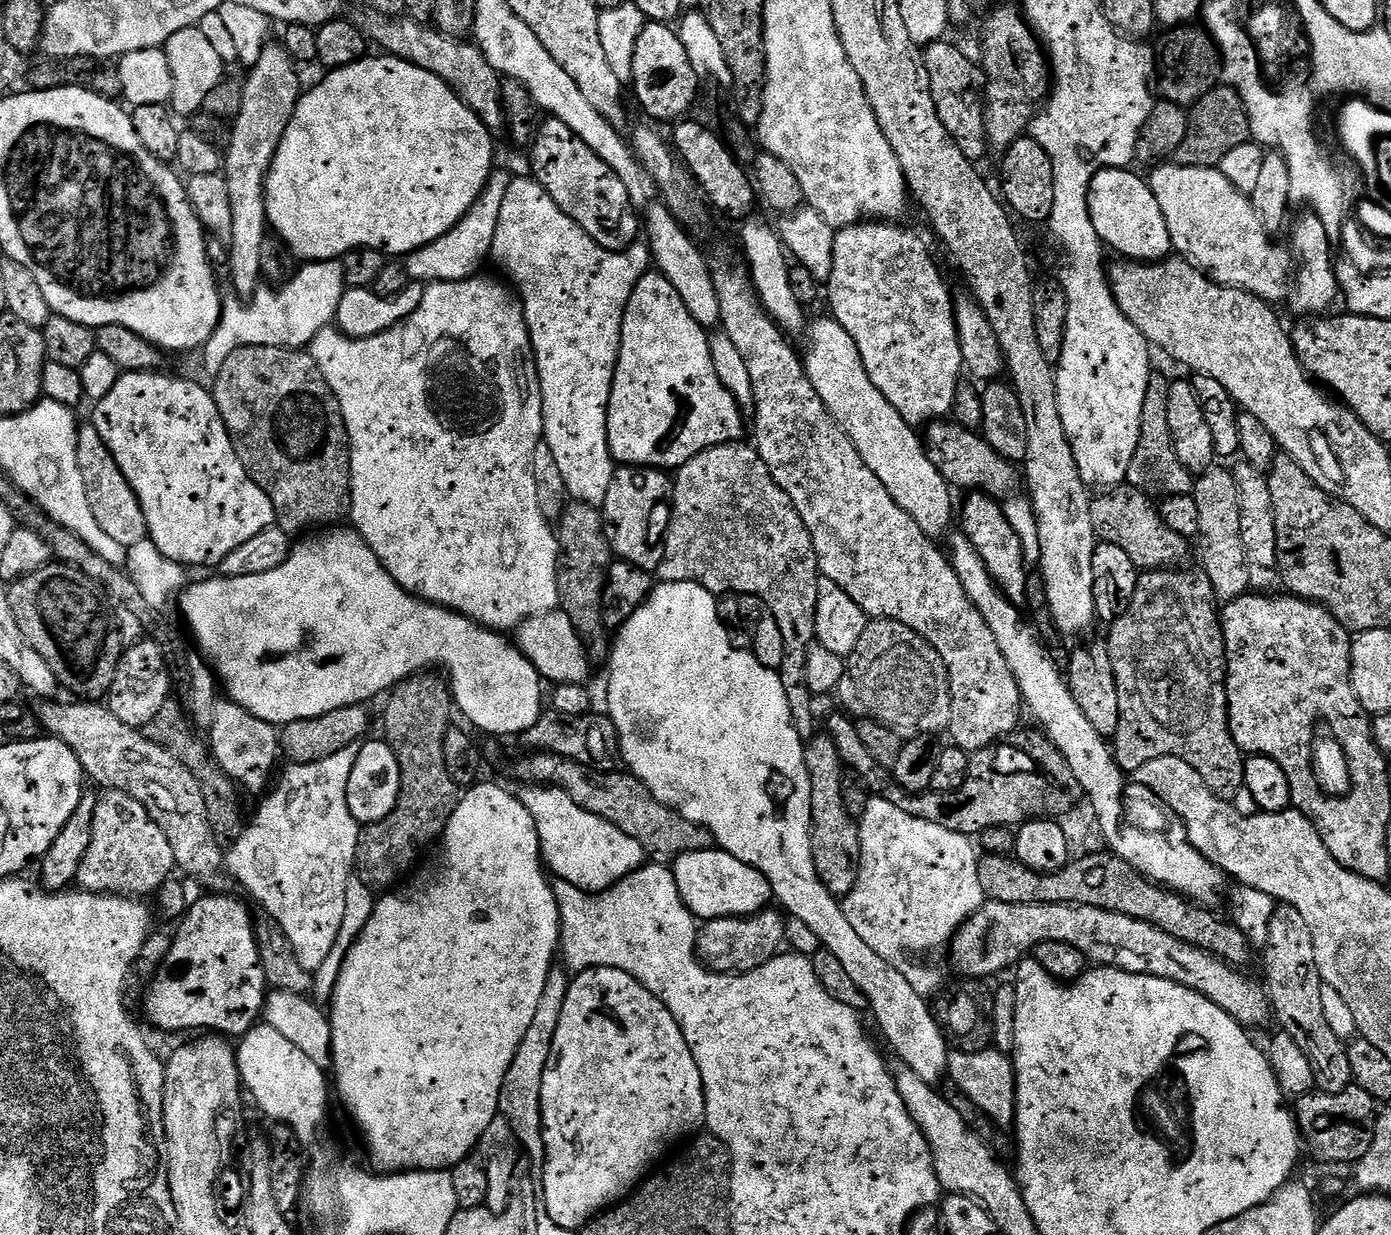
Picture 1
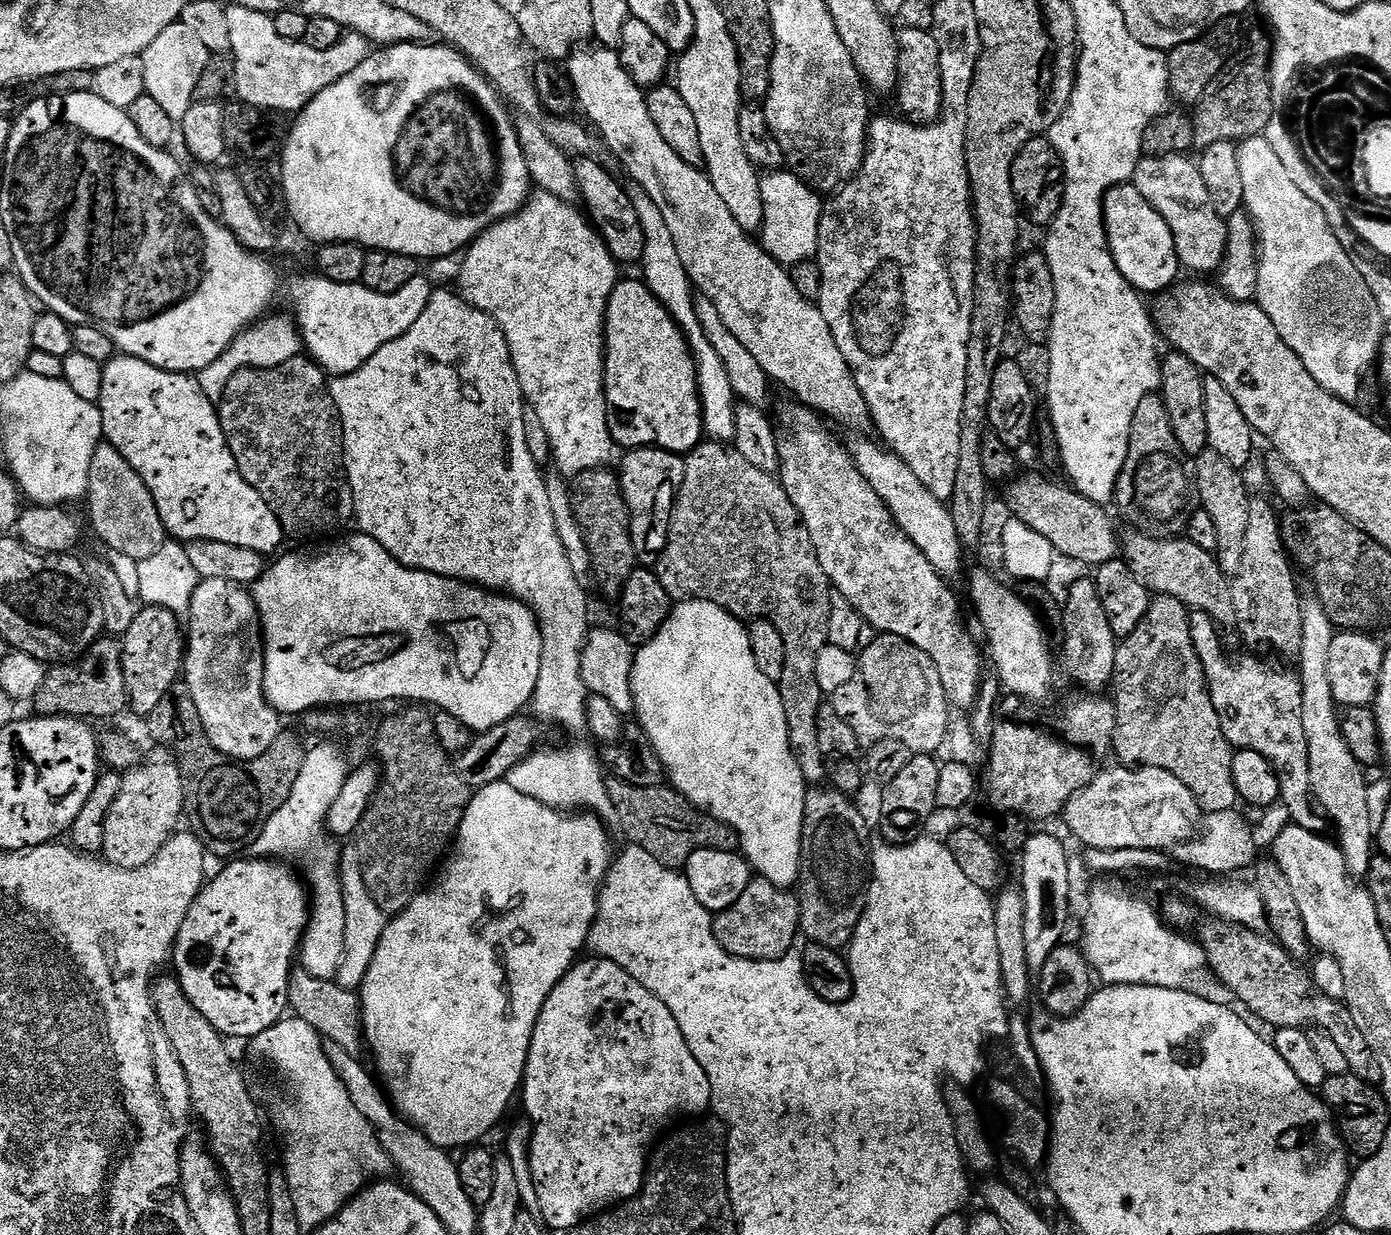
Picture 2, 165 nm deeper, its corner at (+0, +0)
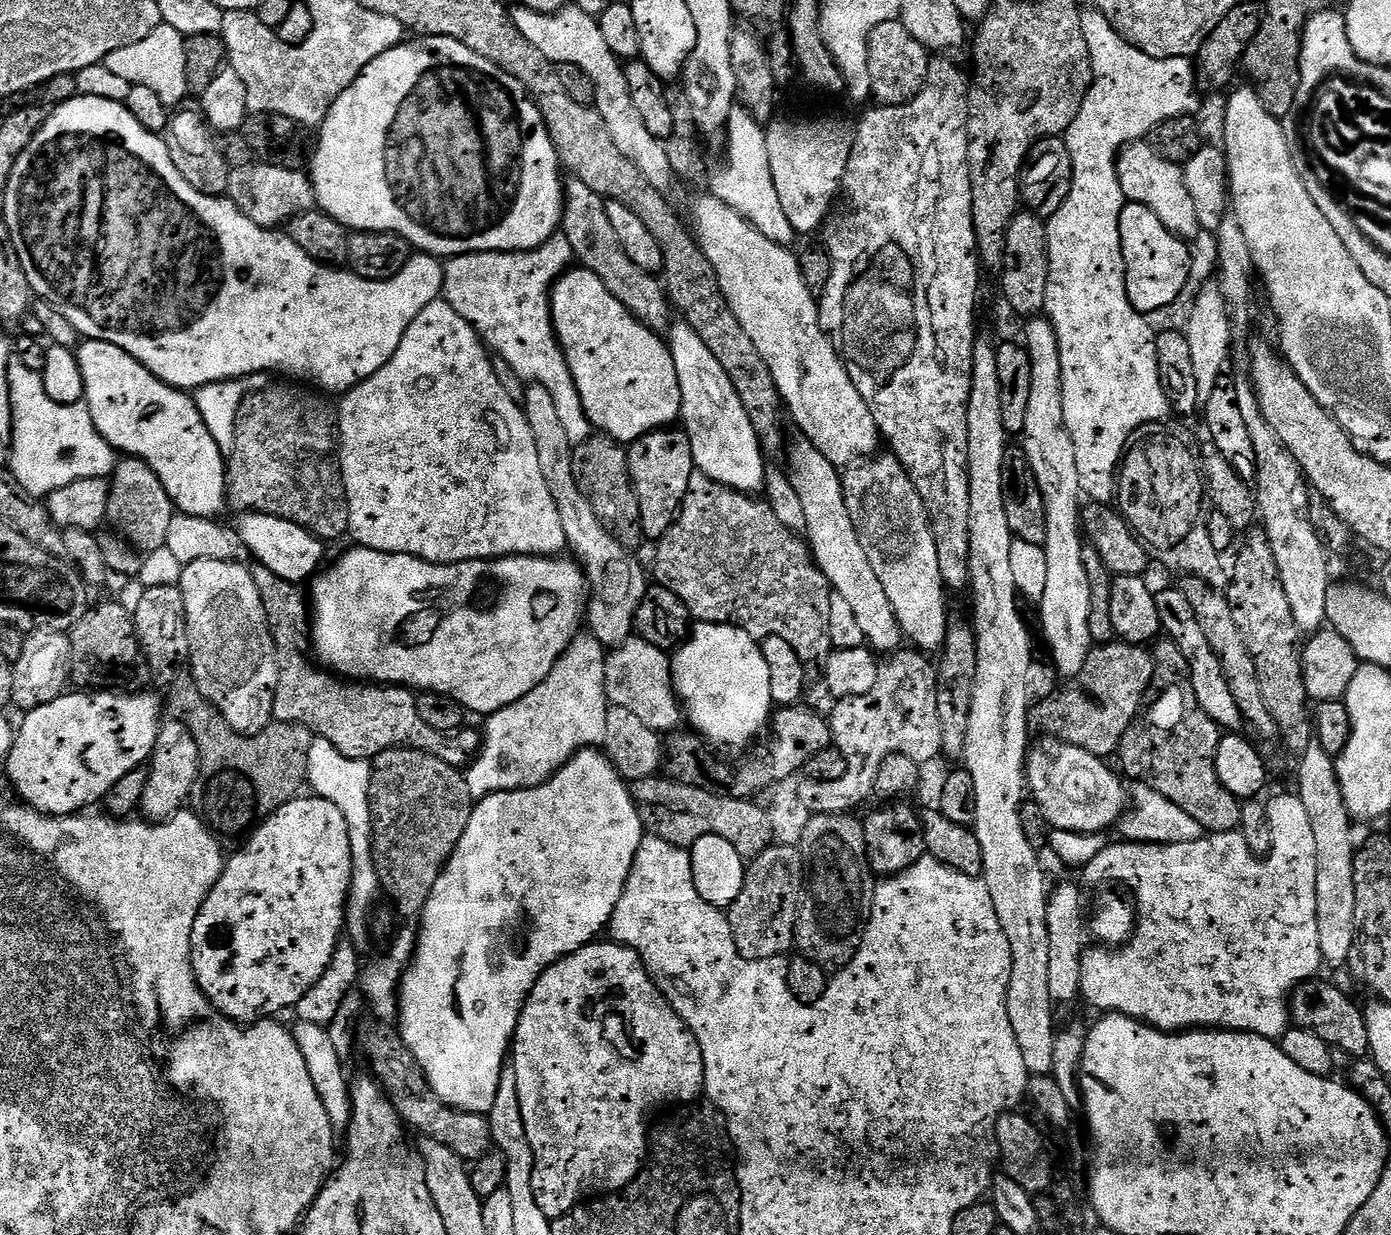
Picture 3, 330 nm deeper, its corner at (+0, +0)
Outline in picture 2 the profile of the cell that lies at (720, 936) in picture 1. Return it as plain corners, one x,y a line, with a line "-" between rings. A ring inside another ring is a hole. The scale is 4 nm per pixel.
754,878
746,886
746,890
742,890
742,898
738,898
738,902
734,902
734,906
730,906
725,912
719,913
712,922
712,933
714,938
718,938
718,946
722,946
722,950
726,950
731,956
737,956
740,959
778,959
779,956
785,955
794,948
799,932
799,899
789,889
779,888
774,886
774,882
759,878

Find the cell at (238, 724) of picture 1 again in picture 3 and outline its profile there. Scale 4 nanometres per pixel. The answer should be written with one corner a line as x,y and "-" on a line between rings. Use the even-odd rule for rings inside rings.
203,560
202,562
190,562
183,565
180,570
180,581
178,587
182,594
182,602
184,603
184,625
188,627
188,654
187,663
192,663
190,675
192,680
198,686
198,690
205,696
208,701
215,706
222,714
222,718
236,732
251,734
260,732
268,727
272,720
272,695
276,689
276,673
278,665
276,662
276,644
272,641
272,635
268,629
268,619
264,613
264,603
260,597
260,586
257,577
252,577
250,573
244,569
243,563
227,560
226,562
218,562
217,560

